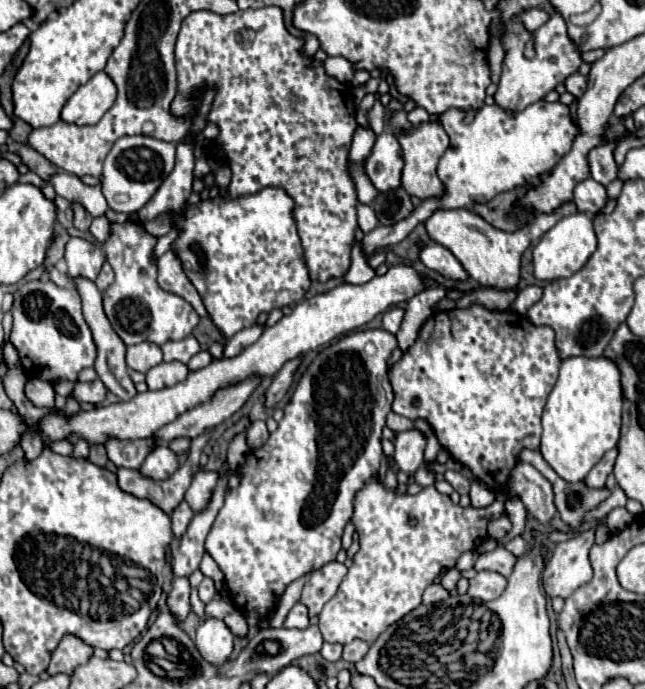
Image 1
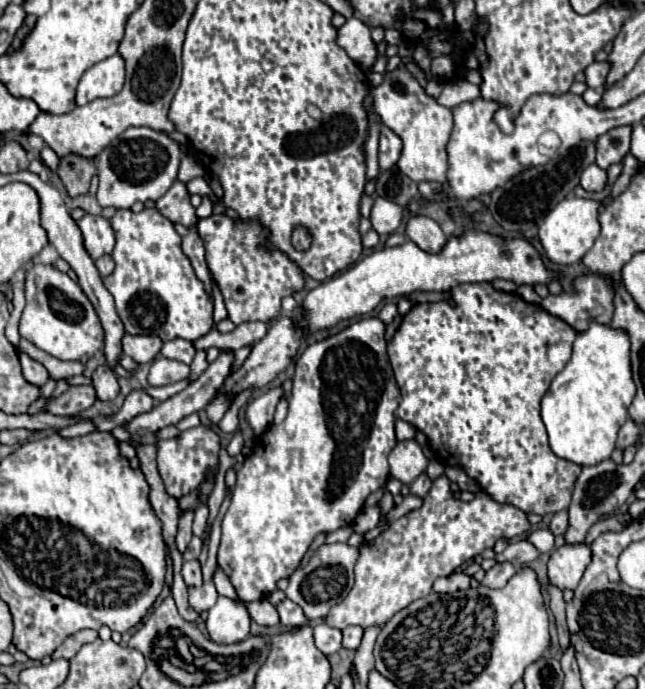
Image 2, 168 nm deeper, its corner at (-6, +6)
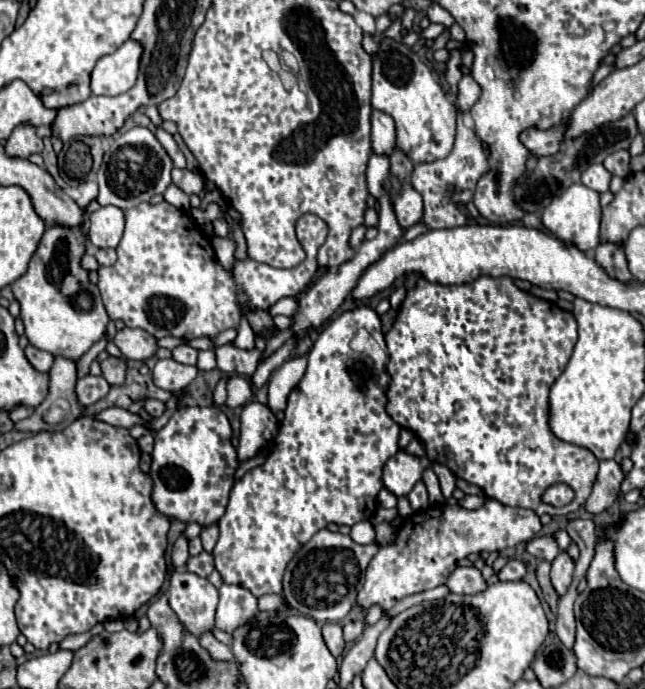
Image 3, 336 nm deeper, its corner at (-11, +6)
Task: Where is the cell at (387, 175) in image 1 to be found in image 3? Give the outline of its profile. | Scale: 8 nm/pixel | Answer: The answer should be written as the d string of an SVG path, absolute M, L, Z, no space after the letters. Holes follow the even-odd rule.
M381 110L371 112L371 142L375 154L391 154L397 144L393 118Z

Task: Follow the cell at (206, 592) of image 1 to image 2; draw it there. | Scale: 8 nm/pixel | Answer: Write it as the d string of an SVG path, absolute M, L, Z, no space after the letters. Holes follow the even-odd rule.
M206 582L200 588L188 588L188 594L190 594L190 606L196 612L212 608L214 602L218 600L218 592L216 592L214 582Z

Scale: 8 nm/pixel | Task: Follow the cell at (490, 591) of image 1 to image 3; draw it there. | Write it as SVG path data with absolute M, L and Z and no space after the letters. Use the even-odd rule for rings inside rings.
M509 560L505 564L505 568L497 576L503 582L507 582L507 580L521 580L525 576L525 564L521 560Z

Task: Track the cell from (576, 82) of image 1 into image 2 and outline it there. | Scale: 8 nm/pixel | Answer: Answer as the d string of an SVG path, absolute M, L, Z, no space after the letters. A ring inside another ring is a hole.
M592 62L592 64L584 70L584 74L586 74L586 84L588 84L590 88L594 88L594 90L600 90L602 84L604 84L604 78L606 78L606 74L608 74L608 64L606 64L606 62Z

